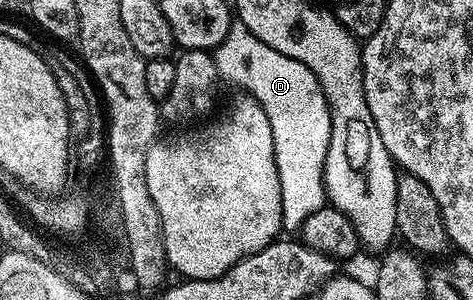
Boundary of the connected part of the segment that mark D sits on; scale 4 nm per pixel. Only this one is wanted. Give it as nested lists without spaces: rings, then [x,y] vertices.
[[[241,23],[230,26],[230,34],[224,43],[213,50],[212,56],[218,68],[219,78],[231,81],[243,89],[243,94],[249,95],[268,115],[268,123],[272,123],[272,143],[274,144],[274,159],[276,171],[280,181],[280,195],[282,196],[281,228],[283,230],[301,230],[305,223],[317,209],[327,204],[326,196],[326,156],[330,143],[330,108],[326,102],[324,91],[320,87],[318,77],[304,67],[296,59],[288,59],[288,55],[280,55],[280,51],[272,51],[268,43],[256,39],[248,27]]]

